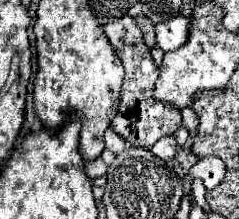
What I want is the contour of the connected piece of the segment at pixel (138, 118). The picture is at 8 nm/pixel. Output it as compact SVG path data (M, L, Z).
M123 16L115 22L109 22L103 26L105 36L113 44L123 68L125 68L125 78L123 78L123 88L121 88L121 98L119 98L119 110L111 122L113 132L117 132L129 146L137 148L147 148L153 146L159 138L163 136L173 136L175 130L181 126L181 110L175 106L157 102L153 98L153 86L155 78L159 74L157 64L151 58L151 50L143 42L143 32L137 26L133 16Z

